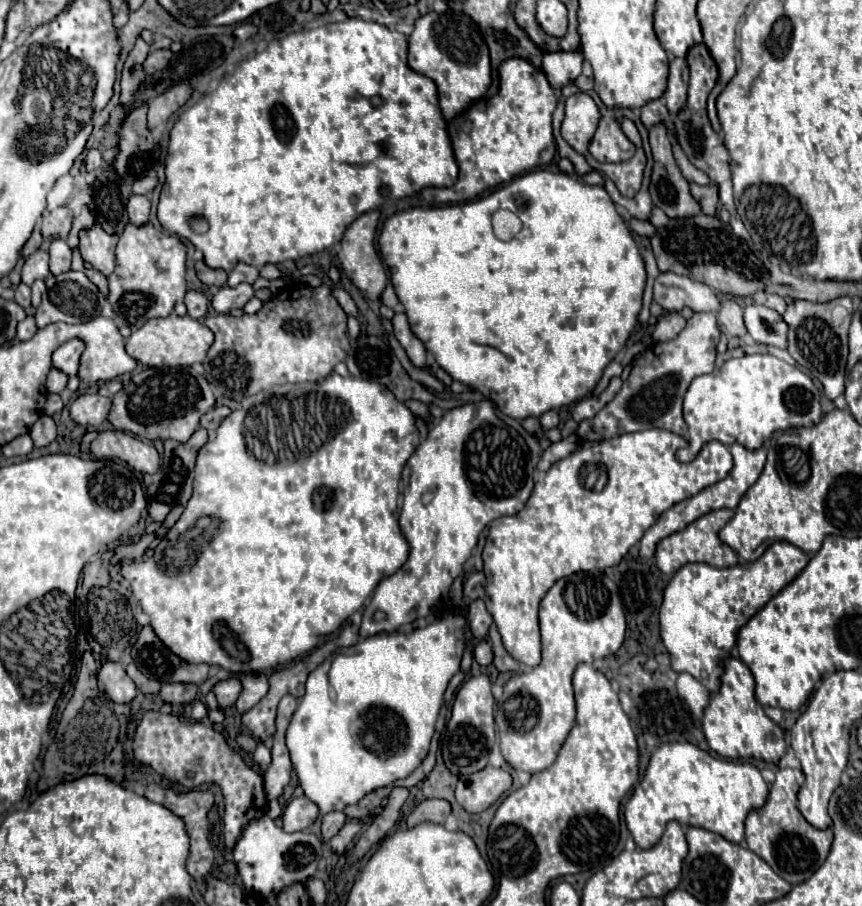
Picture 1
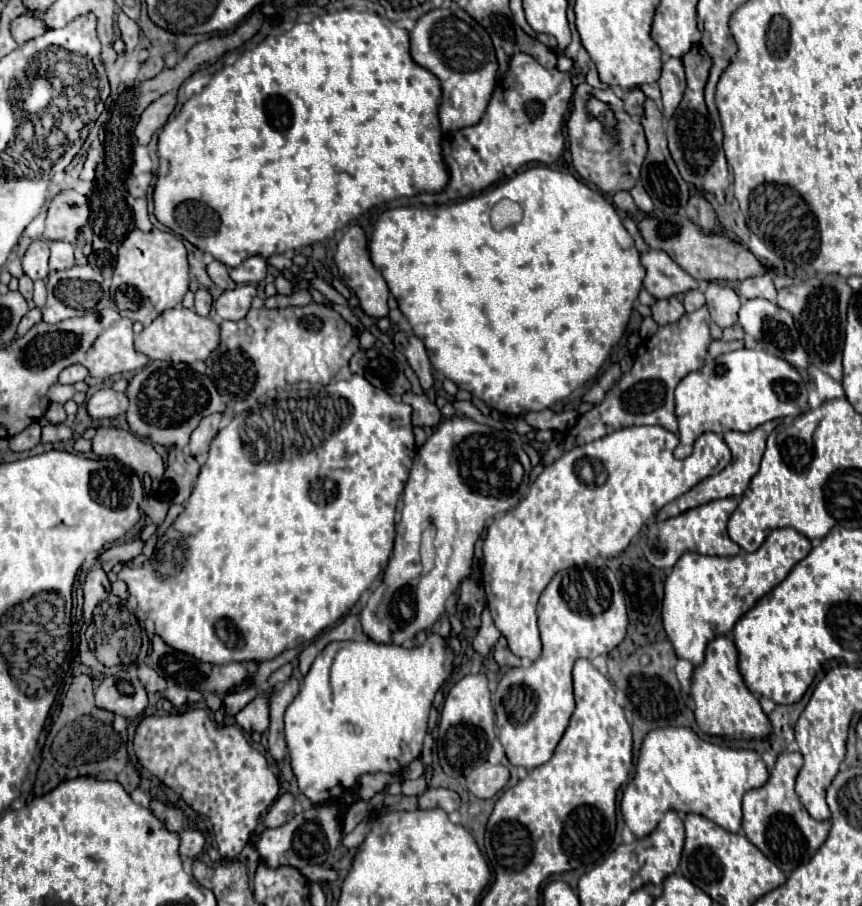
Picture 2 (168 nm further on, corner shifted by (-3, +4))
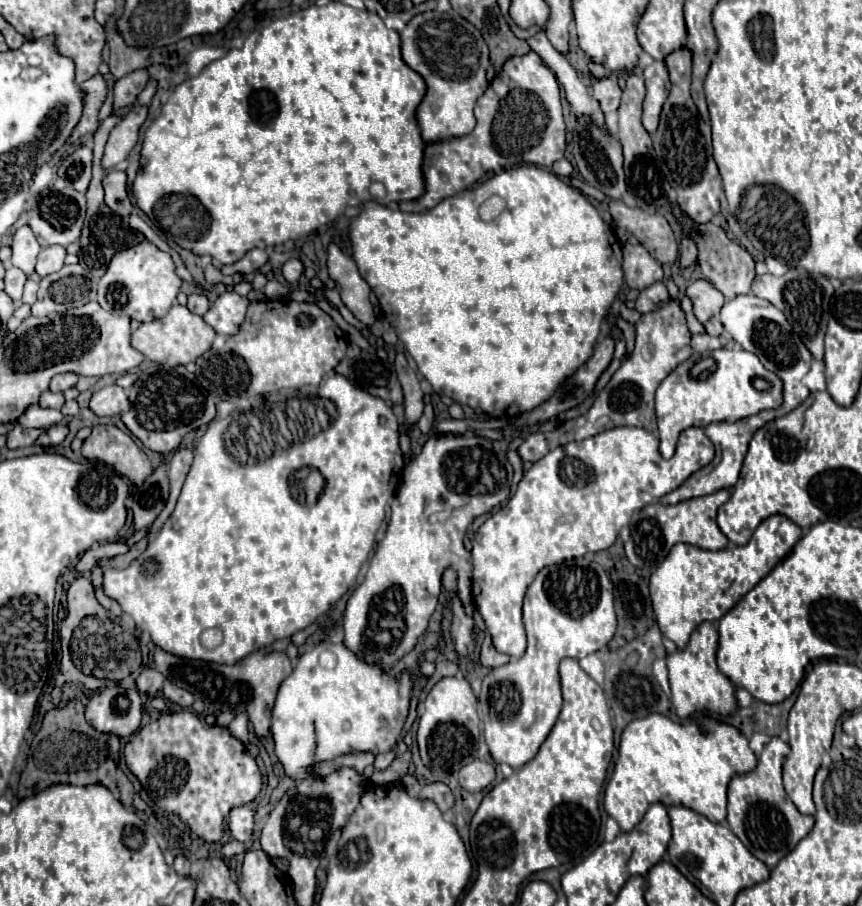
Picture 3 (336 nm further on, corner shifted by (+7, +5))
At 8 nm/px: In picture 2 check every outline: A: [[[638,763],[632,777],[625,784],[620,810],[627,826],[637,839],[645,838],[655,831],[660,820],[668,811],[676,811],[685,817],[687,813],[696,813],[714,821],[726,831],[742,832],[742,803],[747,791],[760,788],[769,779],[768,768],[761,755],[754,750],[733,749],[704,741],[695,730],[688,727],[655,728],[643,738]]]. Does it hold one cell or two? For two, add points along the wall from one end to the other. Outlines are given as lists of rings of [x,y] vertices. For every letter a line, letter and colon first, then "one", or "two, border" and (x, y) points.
A: one

